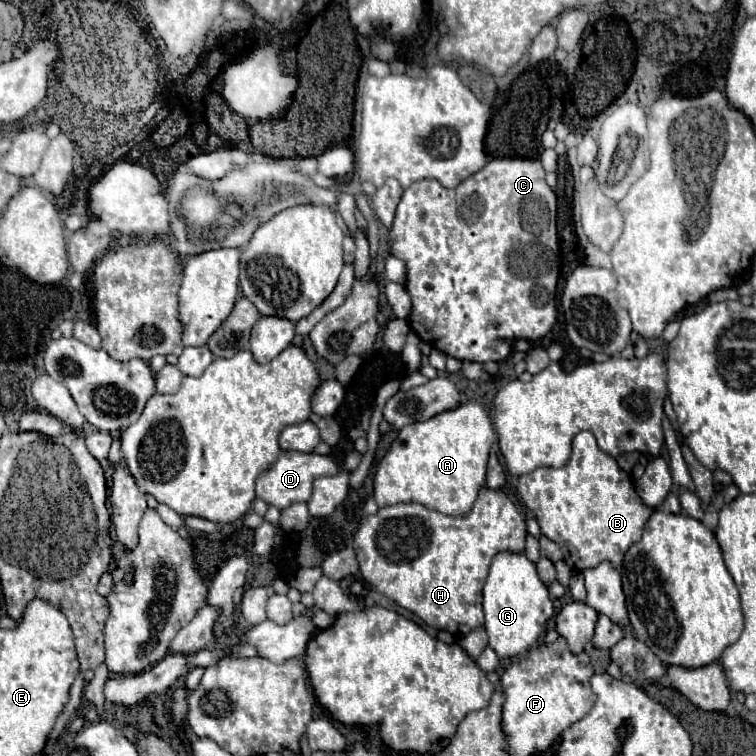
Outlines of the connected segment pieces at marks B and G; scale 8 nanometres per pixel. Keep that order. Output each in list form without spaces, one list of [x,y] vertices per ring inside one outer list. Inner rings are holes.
[[[591,431],[575,435],[573,453],[565,467],[539,467],[521,475],[517,491],[527,509],[535,513],[543,535],[559,543],[567,567],[579,573],[609,559],[619,567],[625,551],[641,539],[641,531],[655,511],[641,503],[631,475],[617,465],[615,457],[599,451]]]
[[[515,553],[495,555],[483,587],[483,611],[489,647],[499,659],[511,659],[527,653],[539,641],[539,637],[545,635],[545,625],[555,613],[549,591],[539,581],[535,565],[525,555]]]

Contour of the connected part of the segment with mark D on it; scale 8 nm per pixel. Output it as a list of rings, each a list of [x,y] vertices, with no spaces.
[[[281,451],[277,461],[269,465],[259,477],[257,477],[257,497],[263,499],[267,505],[273,505],[277,509],[285,509],[295,501],[309,501],[311,497],[311,485],[313,479],[323,475],[335,475],[339,471],[337,463],[331,457],[313,455],[313,453],[299,453],[299,451]]]

